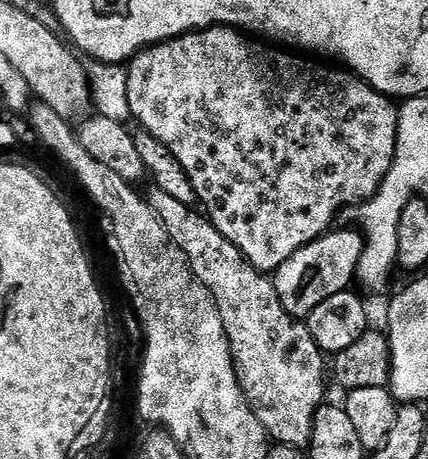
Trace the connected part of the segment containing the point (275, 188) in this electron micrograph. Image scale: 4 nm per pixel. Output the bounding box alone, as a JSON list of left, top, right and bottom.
[125,27,399,273]

